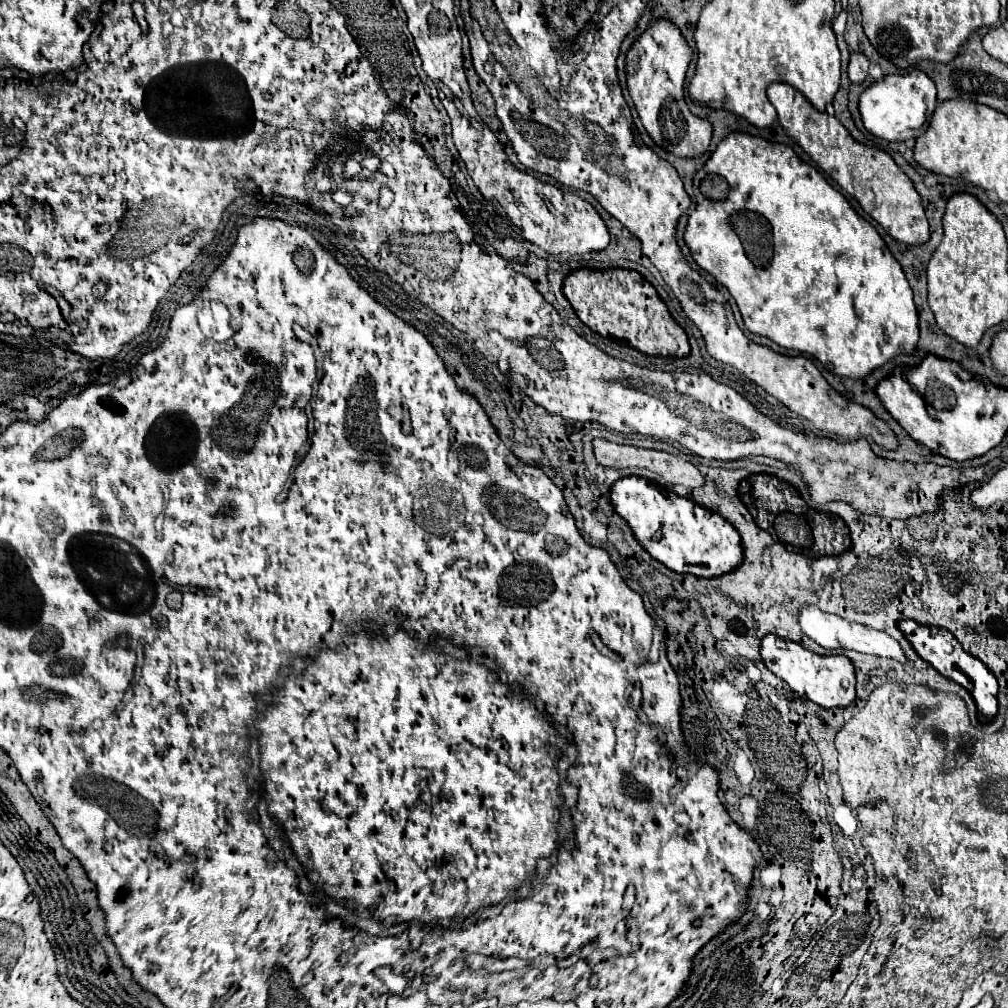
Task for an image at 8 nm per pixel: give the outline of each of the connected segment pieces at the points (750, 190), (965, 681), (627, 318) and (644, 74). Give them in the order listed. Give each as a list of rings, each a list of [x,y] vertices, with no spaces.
[[[731,133],[717,145],[717,149],[705,161],[705,165],[695,173],[693,191],[695,191],[695,207],[693,207],[693,211],[689,211],[689,221],[687,221],[687,229],[683,235],[685,243],[691,251],[691,257],[695,259],[695,263],[703,271],[713,275],[715,281],[721,283],[723,287],[727,287],[727,291],[733,295],[733,299],[737,301],[737,307],[743,315],[743,323],[751,333],[769,337],[771,341],[775,341],[777,345],[781,345],[785,349],[795,349],[795,351],[813,355],[815,359],[821,361],[821,365],[829,367],[833,373],[837,373],[841,377],[851,377],[851,379],[865,377],[875,367],[881,367],[883,363],[887,363],[893,355],[897,355],[901,351],[911,353],[915,349],[917,339],[919,339],[917,309],[915,309],[913,293],[911,293],[911,287],[907,283],[907,277],[905,277],[901,265],[891,255],[891,251],[887,249],[885,241],[875,231],[875,227],[871,227],[863,217],[859,217],[857,211],[847,203],[847,199],[839,191],[835,191],[821,177],[821,173],[815,167],[801,161],[789,145],[783,145],[783,143],[777,145],[773,141],[765,141],[765,139],[749,135],[749,133]]]
[[[911,619],[899,621],[897,629],[905,635],[905,639],[911,643],[911,647],[917,651],[917,655],[921,659],[931,663],[947,679],[953,679],[955,683],[959,683],[971,691],[971,695],[977,703],[977,709],[979,709],[977,717],[981,723],[989,723],[995,717],[995,713],[997,713],[997,679],[995,679],[995,675],[979,659],[965,653],[961,643],[953,637],[951,631],[939,629],[939,627],[929,627],[929,625],[919,625],[917,621],[911,621]]]
[[[587,267],[575,269],[565,277],[563,293],[565,293],[567,301],[571,301],[571,307],[575,309],[577,317],[587,327],[597,331],[601,337],[613,337],[613,339],[617,339],[629,347],[635,347],[647,355],[659,355],[659,357],[687,357],[689,355],[689,341],[687,341],[685,331],[675,323],[675,319],[667,311],[663,299],[657,295],[655,287],[647,279],[643,279],[637,271],[597,269],[597,275],[595,275],[595,271],[587,269]]]
[[[667,17],[651,21],[651,25],[633,41],[627,53],[627,89],[637,107],[641,123],[653,141],[679,157],[697,157],[709,149],[711,123],[693,115],[685,101],[685,75],[691,61],[691,47],[681,29]]]

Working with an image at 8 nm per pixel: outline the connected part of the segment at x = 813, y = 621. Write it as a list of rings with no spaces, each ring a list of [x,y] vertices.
[[[801,605],[799,607],[799,625],[803,629],[803,633],[807,637],[811,637],[813,641],[817,641],[819,645],[823,647],[829,647],[829,649],[853,649],[853,651],[859,651],[859,653],[869,653],[869,655],[877,655],[877,657],[889,657],[889,659],[897,659],[897,661],[905,661],[905,655],[903,655],[903,649],[901,645],[889,637],[887,633],[883,631],[875,631],[875,629],[869,629],[865,625],[859,625],[859,623],[849,623],[845,621],[843,617],[839,615],[833,615],[833,613],[825,613],[821,611],[819,607],[813,607],[813,605]]]

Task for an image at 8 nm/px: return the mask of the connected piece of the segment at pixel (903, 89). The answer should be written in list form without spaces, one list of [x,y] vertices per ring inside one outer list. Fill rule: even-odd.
[[[911,71],[907,75],[887,75],[867,87],[859,99],[859,111],[863,125],[875,137],[887,141],[907,141],[929,127],[929,119],[937,107],[935,83],[923,71]]]

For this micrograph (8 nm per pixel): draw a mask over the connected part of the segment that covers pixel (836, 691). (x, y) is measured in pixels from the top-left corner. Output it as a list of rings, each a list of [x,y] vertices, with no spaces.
[[[767,635],[761,641],[761,659],[765,667],[783,679],[799,697],[813,701],[825,709],[847,707],[855,699],[855,669],[851,659],[843,655],[817,655],[799,643],[781,639],[777,635]]]

